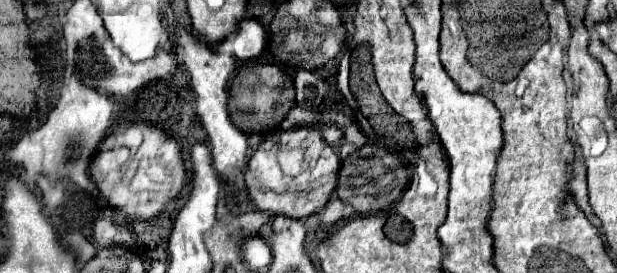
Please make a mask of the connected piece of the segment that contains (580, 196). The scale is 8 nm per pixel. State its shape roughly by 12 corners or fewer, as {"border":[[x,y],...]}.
{"border":[[576,159],[572,165],[570,191],[576,205],[600,229],[586,197],[586,171]]}

